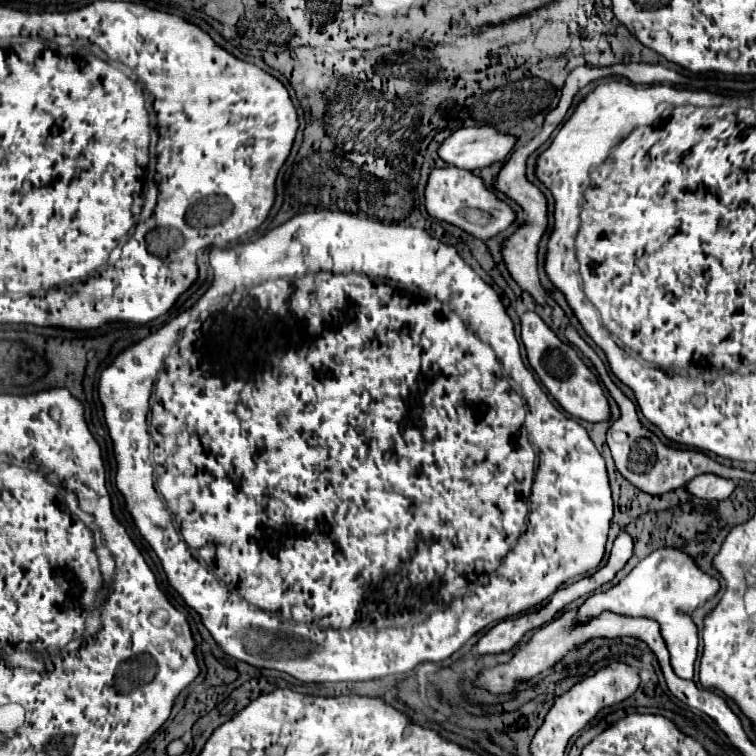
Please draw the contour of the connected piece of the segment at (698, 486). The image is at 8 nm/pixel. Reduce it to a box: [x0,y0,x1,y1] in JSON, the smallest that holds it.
[684,473,734,501]

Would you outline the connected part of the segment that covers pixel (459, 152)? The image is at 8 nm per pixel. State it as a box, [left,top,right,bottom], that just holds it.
[438,125,514,171]

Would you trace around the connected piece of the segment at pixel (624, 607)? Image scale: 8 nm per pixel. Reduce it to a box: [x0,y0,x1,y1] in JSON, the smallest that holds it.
[576,547,718,679]

